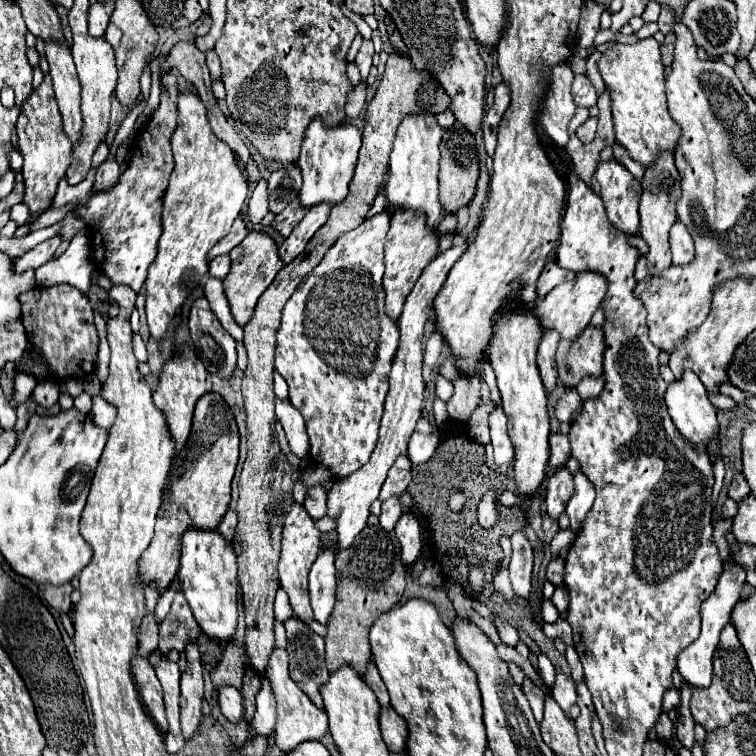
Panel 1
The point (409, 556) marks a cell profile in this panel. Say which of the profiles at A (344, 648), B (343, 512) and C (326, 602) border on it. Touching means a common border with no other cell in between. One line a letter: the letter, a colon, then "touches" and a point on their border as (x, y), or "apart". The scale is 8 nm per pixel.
A: touches (400, 550)
B: apart
C: apart

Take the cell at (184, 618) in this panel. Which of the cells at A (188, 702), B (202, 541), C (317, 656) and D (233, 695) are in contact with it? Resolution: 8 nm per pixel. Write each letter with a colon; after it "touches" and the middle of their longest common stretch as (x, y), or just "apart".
A: touches (187, 642)
B: touches (191, 609)
C: apart
D: apart

